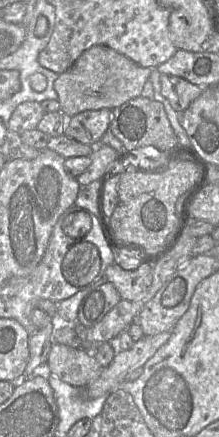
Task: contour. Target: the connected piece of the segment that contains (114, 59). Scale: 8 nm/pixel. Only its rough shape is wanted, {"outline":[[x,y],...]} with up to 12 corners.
{"outline":[[94,45],[54,81],[60,111],[113,110],[152,69]]}

